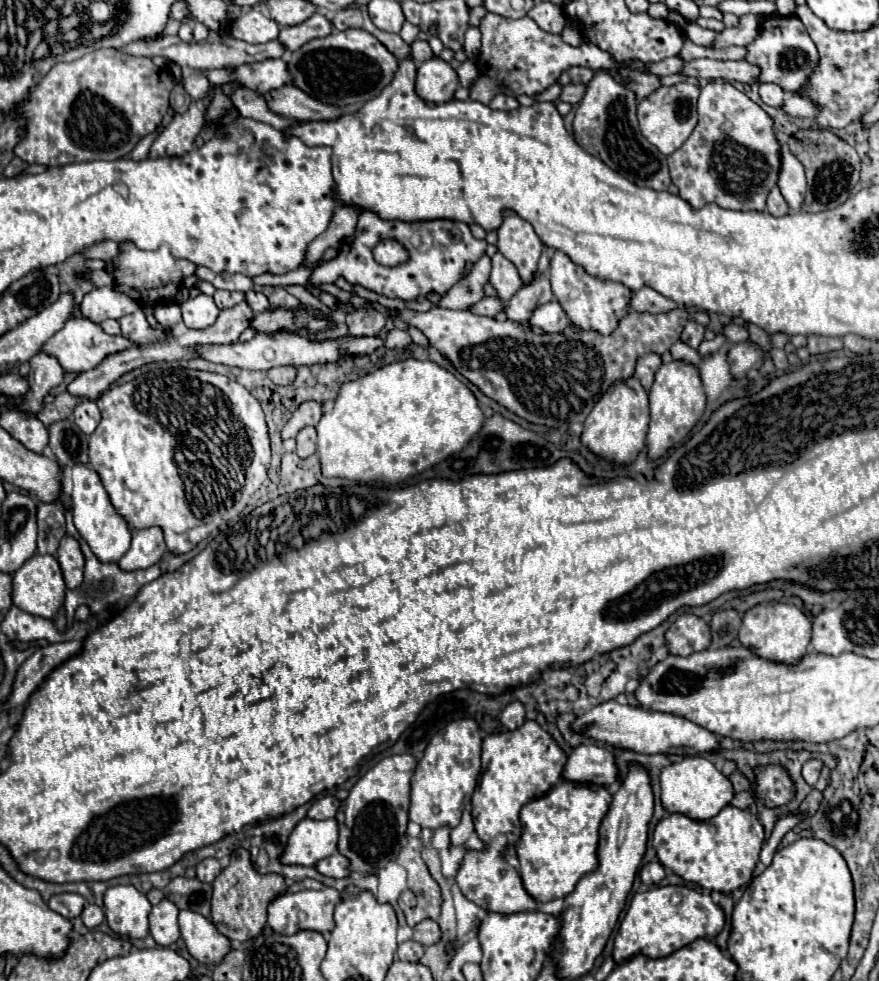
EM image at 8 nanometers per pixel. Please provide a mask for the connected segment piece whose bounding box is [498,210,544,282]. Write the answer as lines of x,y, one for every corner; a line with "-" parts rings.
506,210
504,222
498,228
498,250
518,268
524,282
532,280
542,248
534,228
514,212

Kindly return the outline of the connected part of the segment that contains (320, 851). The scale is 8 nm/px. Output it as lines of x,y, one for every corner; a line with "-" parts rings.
300,820
278,856
280,864
314,866
316,860
336,852
336,820

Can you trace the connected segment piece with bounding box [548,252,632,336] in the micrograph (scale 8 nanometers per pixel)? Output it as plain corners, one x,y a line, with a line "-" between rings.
554,252
552,260
550,260
548,278
552,284
552,292
558,298
560,306
564,308
568,320
580,330
594,330
598,334
608,336
616,330
618,322
628,314
632,292
626,286
588,276
584,272
584,268
572,264
572,260
568,260
568,256
564,256
564,252

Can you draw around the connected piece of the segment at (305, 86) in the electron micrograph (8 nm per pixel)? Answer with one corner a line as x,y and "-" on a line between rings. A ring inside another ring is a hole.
344,30
332,32
324,38
314,38
296,52
286,54
284,60
294,86
322,104
334,104
338,108
358,108
360,104
376,98
382,88
392,82
392,72
396,72
396,56
392,56
372,34
364,30

